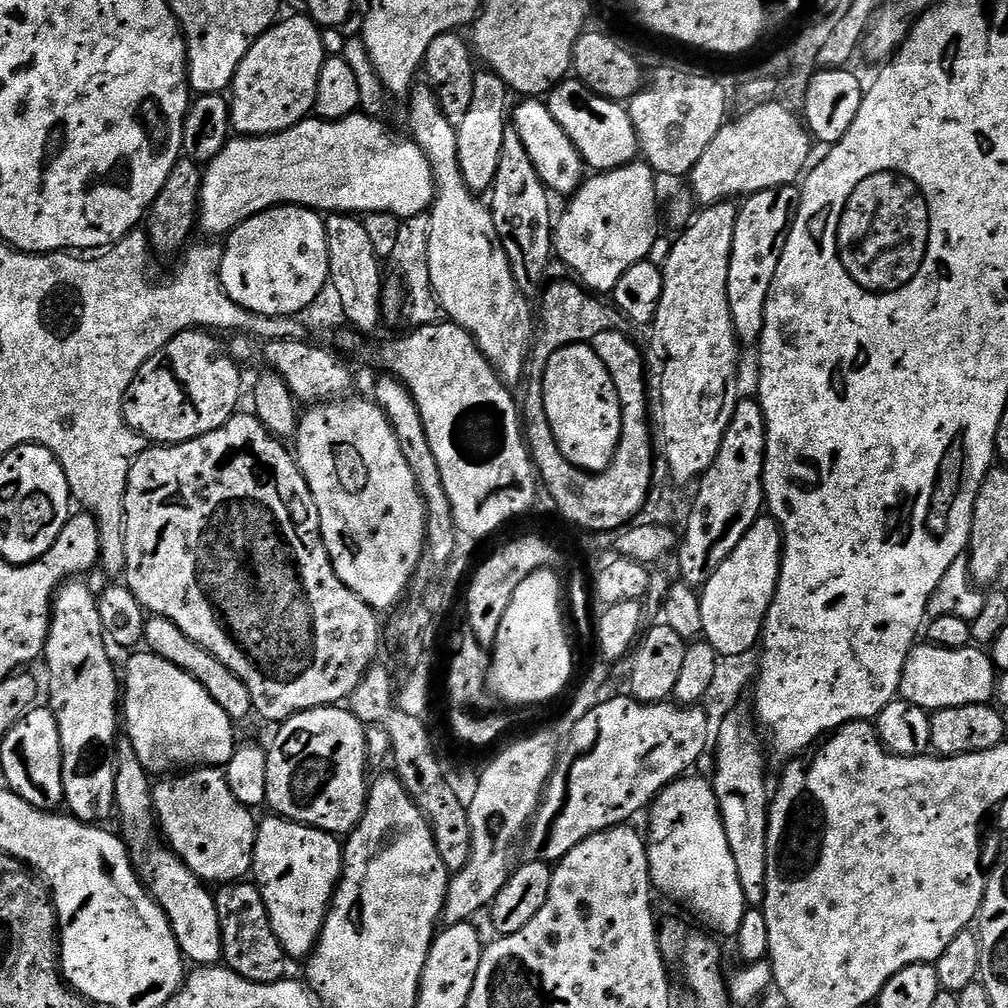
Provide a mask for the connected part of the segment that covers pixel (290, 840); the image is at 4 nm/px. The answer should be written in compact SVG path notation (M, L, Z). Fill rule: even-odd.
M268 814L265 820L261 819L256 829L254 880L266 902L274 934L278 934L282 946L293 961L303 961L311 956L320 941L328 910L332 906L332 898L344 871L344 849L341 841L336 840L339 839L331 832L310 828L306 824L298 824L275 814Z

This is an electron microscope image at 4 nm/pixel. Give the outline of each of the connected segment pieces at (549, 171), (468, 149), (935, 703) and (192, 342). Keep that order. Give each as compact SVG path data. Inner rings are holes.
M540 98L523 99L512 112L512 124L517 128L522 142L535 166L537 174L549 191L555 195L575 195L586 178L586 165L580 151L574 146L573 140L566 134L562 126L554 121L547 103Z
M488 68L477 71L474 82L474 102L470 104L467 117L457 125L459 168L467 185L477 194L487 193L493 187L497 176L504 132L508 125L508 108L506 112L505 104L508 96L510 97L508 85L496 72Z
M931 642L917 643L910 657L910 672L924 683L914 695L914 703L929 710L987 704L996 692L998 669L980 646L942 648Z
M185 329L176 333L138 370L124 399L124 421L145 441L160 446L185 444L210 430L218 430L237 411L242 396L241 365L222 350L213 333L205 329Z

